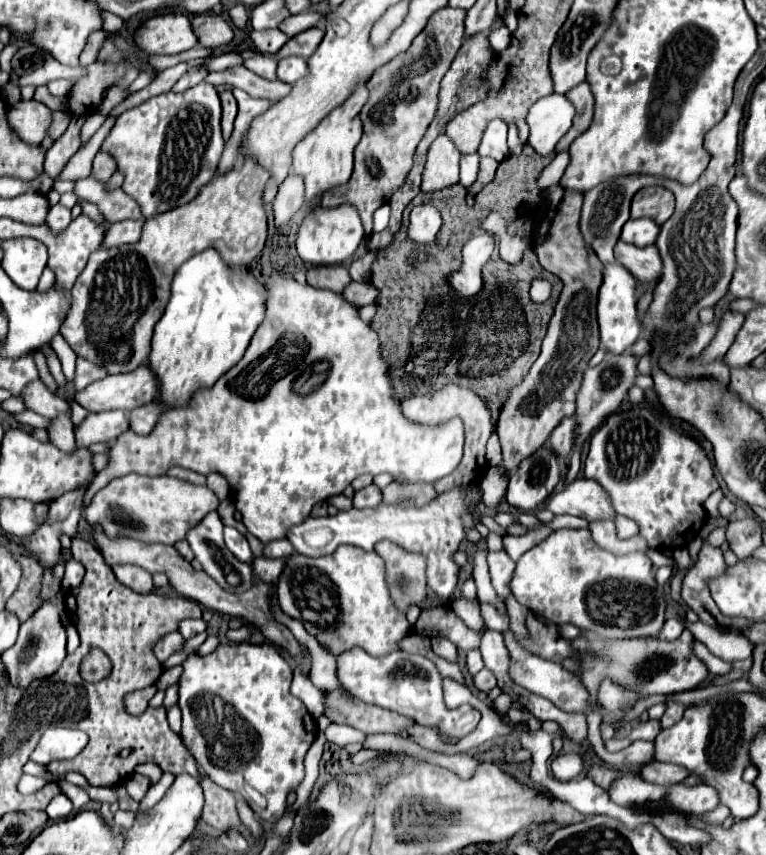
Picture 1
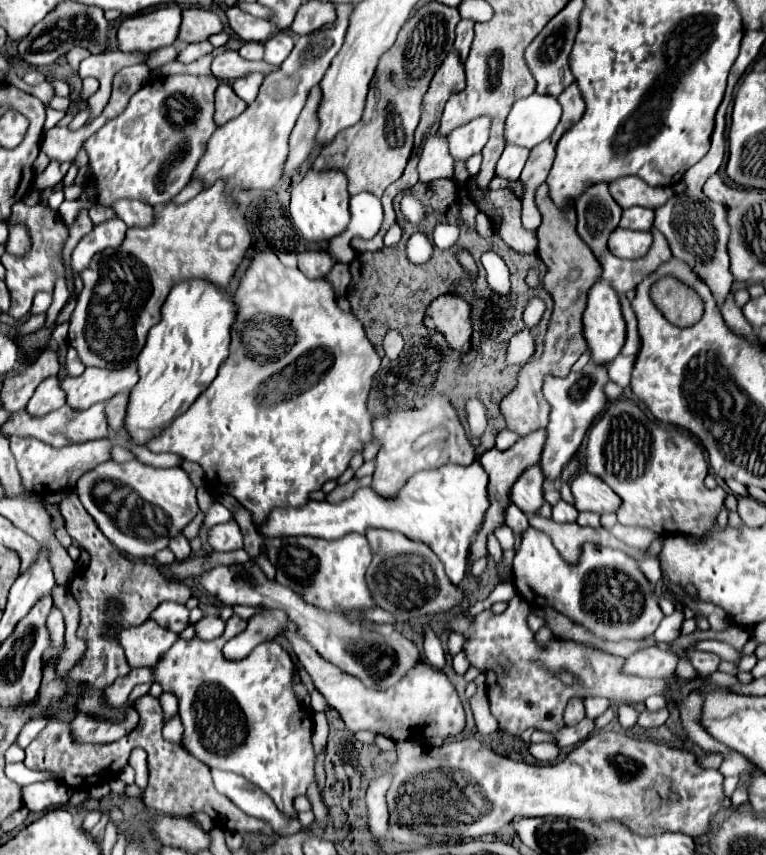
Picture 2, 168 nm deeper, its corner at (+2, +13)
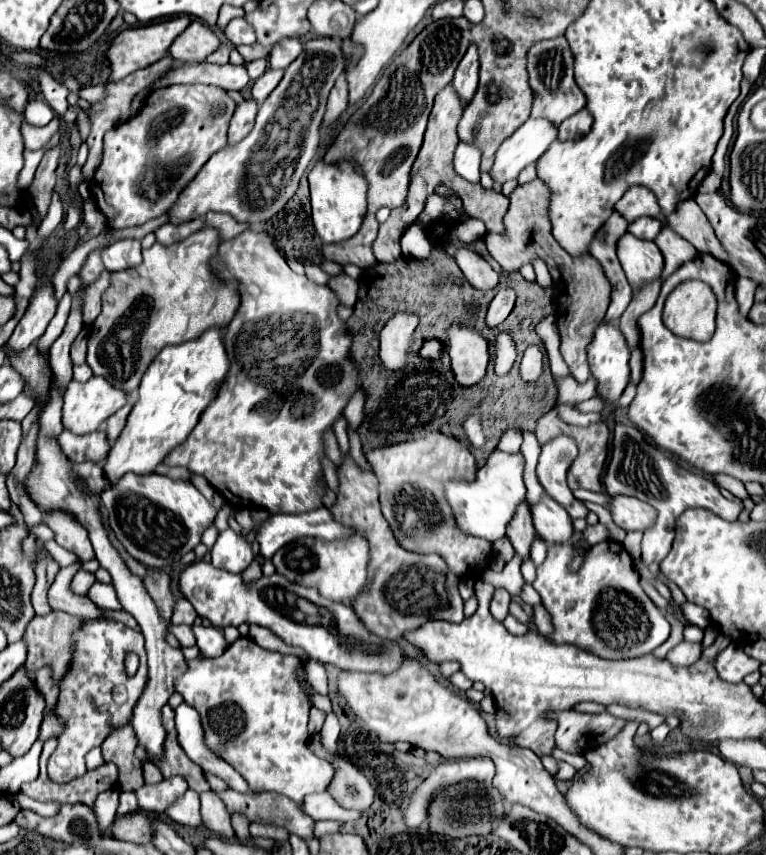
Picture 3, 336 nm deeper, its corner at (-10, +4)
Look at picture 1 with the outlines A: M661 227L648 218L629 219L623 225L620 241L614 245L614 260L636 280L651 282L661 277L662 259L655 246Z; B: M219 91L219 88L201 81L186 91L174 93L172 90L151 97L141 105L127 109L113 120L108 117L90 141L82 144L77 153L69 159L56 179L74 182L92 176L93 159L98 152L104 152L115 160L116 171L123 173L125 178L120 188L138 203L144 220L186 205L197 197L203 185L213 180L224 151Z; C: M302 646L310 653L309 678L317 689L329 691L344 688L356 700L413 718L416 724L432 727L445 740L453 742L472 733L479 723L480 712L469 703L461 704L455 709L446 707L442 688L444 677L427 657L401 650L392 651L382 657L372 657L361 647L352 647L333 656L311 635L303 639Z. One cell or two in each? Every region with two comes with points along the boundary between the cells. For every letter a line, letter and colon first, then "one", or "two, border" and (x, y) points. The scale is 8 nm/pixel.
A: two, border (620, 240), (636, 246), (654, 244)
B: two, border (113, 120), (112, 126), (104, 136), (99, 147), (100, 151)
C: two, border (336, 656), (335, 674), (338, 683), (342, 687)

